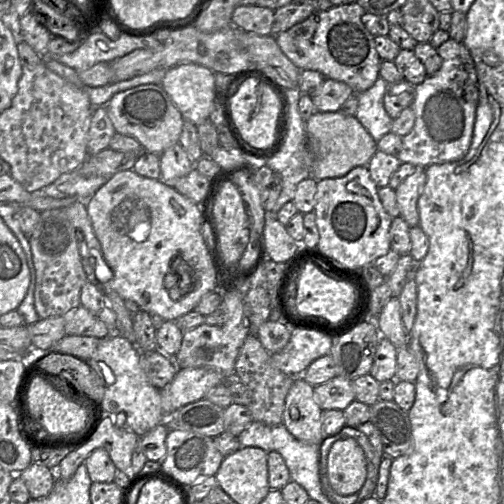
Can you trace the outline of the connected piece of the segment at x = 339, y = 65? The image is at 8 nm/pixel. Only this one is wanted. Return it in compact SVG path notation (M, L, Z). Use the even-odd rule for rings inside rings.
M357 2L332 6L326 11L317 11L305 21L278 34L275 39L284 55L301 71L320 72L325 78L343 82L350 86L354 93L361 93L371 88L380 77L380 59L373 36L364 26L362 17L365 9Z

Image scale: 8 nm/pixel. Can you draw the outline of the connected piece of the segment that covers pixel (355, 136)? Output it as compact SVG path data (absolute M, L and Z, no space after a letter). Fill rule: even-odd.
M315 112L306 122L306 148L311 154L311 176L318 180L338 178L353 168L366 166L378 151L377 142L355 116L342 112Z

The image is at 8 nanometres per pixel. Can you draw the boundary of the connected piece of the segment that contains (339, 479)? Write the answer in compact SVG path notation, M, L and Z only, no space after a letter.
M353 438L335 441L320 455L320 482L322 474L339 495L358 493L366 481L364 450Z

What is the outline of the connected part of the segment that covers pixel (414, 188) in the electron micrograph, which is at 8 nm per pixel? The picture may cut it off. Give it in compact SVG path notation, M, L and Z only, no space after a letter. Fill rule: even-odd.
M416 168L415 172L406 177L395 189L399 216L412 227L419 225L418 198L426 183L425 168Z

